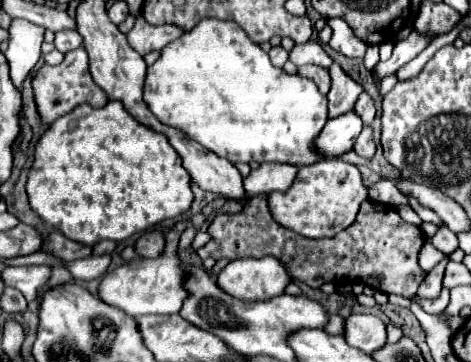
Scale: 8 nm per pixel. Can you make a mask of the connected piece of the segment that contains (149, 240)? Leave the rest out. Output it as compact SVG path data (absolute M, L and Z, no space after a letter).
M150 231L150 233L144 233L138 241L136 241L136 251L142 255L142 257L156 257L164 251L164 233L162 231Z

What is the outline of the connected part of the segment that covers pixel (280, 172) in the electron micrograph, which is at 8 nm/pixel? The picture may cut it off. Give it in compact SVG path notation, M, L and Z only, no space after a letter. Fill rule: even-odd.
M264 163L258 169L250 171L244 179L246 197L252 199L256 195L270 195L272 191L288 191L296 177L298 169L284 163Z

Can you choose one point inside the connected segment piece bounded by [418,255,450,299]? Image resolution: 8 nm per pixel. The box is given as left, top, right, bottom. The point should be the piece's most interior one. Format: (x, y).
(430, 287)

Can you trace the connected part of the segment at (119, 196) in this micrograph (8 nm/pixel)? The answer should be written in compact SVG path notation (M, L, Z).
M108 101L100 109L84 103L56 119L34 147L34 163L28 171L26 193L32 211L36 211L44 223L62 231L68 239L90 247L102 239L124 241L136 233L144 233L166 219L178 217L194 199L190 175L168 139L138 123L118 101Z

